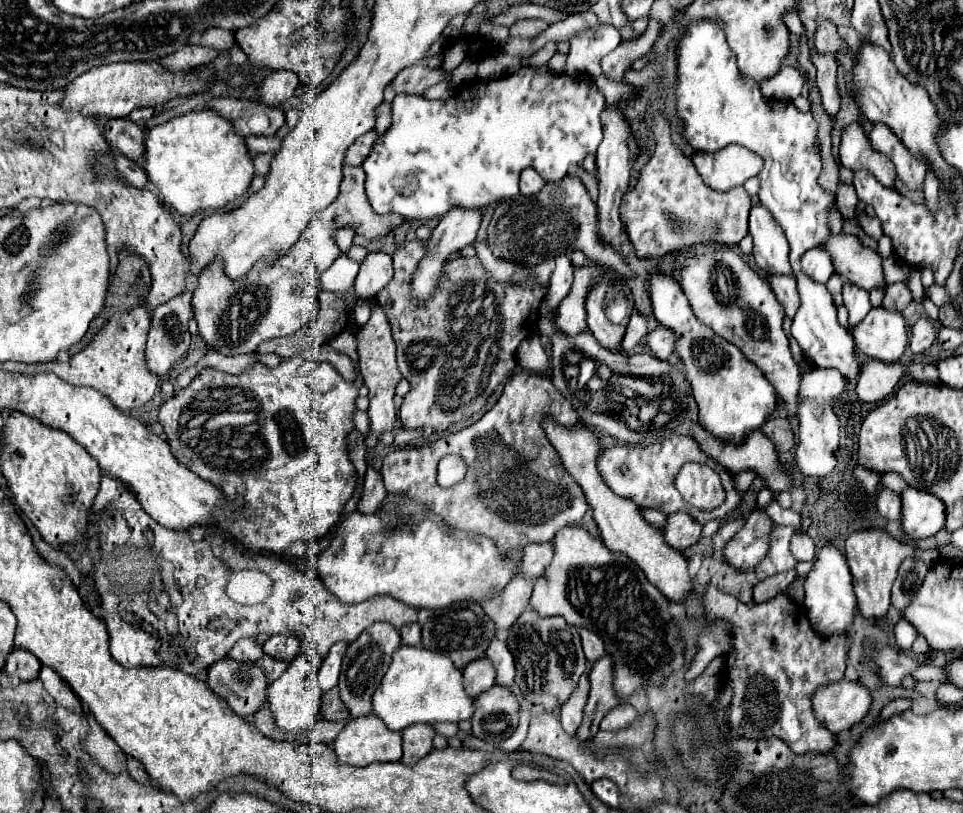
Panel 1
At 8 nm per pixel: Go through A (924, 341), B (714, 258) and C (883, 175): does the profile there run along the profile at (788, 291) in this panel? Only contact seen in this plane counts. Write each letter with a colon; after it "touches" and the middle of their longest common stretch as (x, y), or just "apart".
A: apart
B: touches (778, 301)
C: apart

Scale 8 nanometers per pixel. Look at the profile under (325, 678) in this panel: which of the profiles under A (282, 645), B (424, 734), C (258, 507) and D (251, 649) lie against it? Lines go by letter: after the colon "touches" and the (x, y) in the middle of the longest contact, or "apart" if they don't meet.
A: apart
B: apart
C: apart
D: apart

